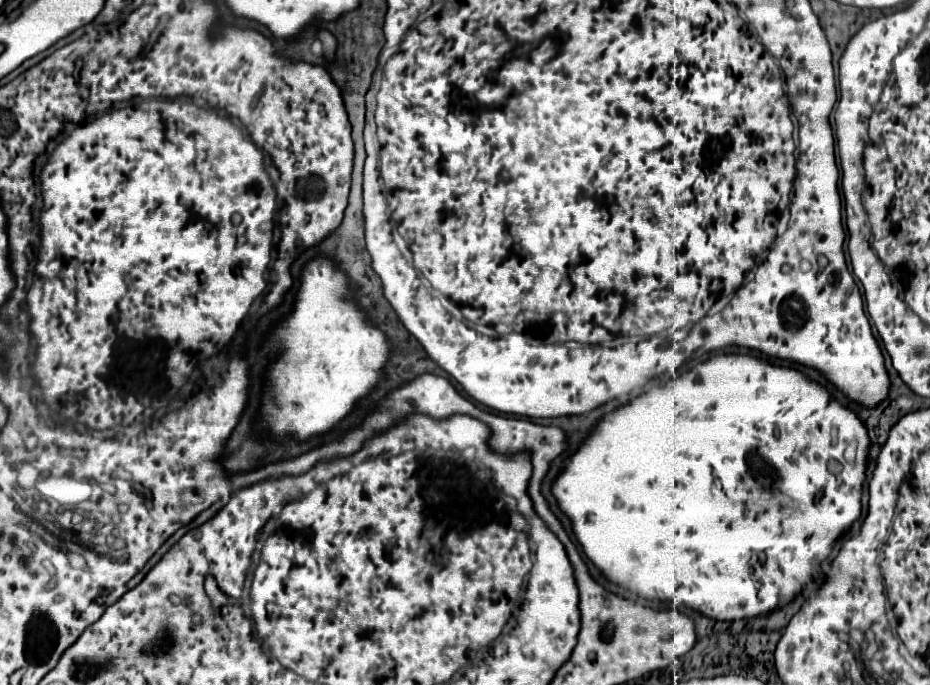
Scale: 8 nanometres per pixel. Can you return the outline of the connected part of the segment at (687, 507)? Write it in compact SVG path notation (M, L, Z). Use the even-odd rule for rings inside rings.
M716 355L688 373L674 375L666 385L652 387L628 405L608 413L596 425L582 449L566 459L564 473L554 481L552 493L558 499L560 509L572 519L574 533L584 553L610 581L628 587L640 597L680 603L682 607L690 607L712 619L746 619L768 613L776 609L776 605L790 603L812 579L818 561L830 555L830 545L860 517L868 447L868 431L858 415L842 407L822 385L806 379L800 371L774 367L752 355ZM852 443L856 445L856 453L854 461L848 461L844 451Z

